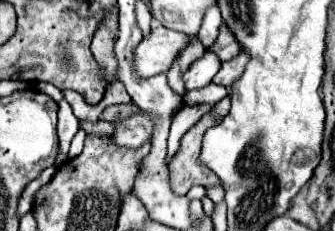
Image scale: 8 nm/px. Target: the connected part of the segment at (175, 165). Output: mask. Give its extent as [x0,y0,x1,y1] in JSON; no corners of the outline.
[170,95,230,195]

